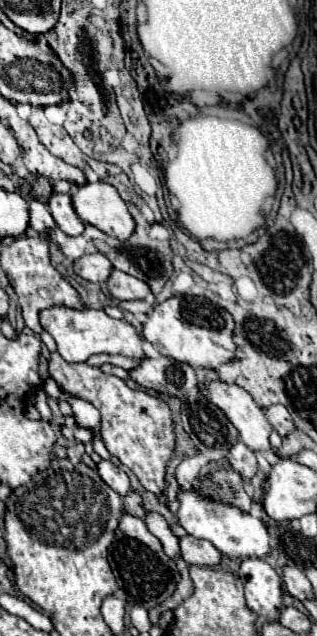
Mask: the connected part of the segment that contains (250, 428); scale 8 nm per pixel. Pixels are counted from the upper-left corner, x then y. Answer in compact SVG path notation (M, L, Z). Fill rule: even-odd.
M215 380L207 388L207 398L211 398L211 402L227 414L227 418L239 430L241 440L249 448L257 452L271 450L269 434L273 432L273 428L265 412L257 406L257 402L251 398L247 390L235 384Z

